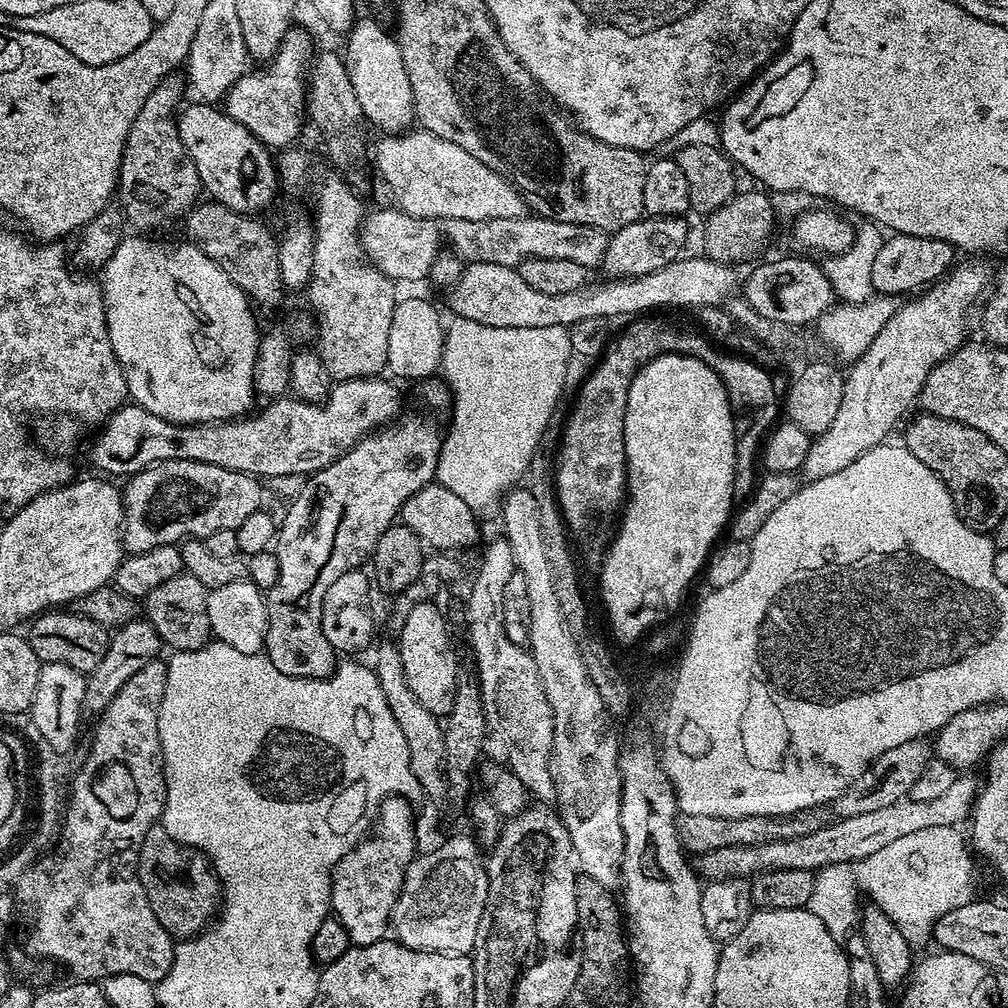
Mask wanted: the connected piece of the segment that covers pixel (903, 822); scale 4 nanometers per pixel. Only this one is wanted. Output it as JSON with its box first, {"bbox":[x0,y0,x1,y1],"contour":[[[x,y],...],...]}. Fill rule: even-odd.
{"bbox":[697,774,978,880],"contour":[[[972,774],[957,775],[952,785],[930,802],[918,802],[905,798],[893,802],[890,806],[873,810],[870,814],[857,814],[855,818],[833,819],[826,822],[822,830],[814,834],[804,834],[802,838],[786,841],[750,845],[736,845],[709,852],[699,864],[697,871],[705,879],[725,880],[728,877],[750,878],[771,869],[806,870],[815,873],[831,864],[855,865],[855,860],[868,860],[879,852],[887,850],[899,840],[915,838],[919,832],[939,830],[942,826],[960,826],[971,817],[972,806],[976,802],[978,780]]]}

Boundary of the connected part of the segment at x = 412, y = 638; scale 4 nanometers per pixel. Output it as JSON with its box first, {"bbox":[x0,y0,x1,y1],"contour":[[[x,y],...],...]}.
{"bbox":[398,602,456,718],"contour":[[[436,602],[418,605],[406,618],[398,637],[402,654],[402,670],[406,670],[406,682],[410,682],[410,690],[426,706],[440,718],[454,706],[454,690],[456,689],[456,652],[452,649],[452,640],[448,637],[448,624],[440,613]]]}

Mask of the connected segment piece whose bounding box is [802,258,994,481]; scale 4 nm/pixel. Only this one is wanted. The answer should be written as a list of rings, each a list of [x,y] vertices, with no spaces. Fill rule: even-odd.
[[[983,259],[965,260],[968,260],[965,264],[957,263],[947,275],[912,298],[917,300],[909,304],[901,303],[869,349],[851,361],[849,368],[852,369],[847,369],[844,378],[838,418],[830,422],[830,430],[813,439],[810,454],[806,454],[802,469],[805,481],[830,478],[830,474],[846,470],[850,462],[885,443],[891,437],[888,435],[892,427],[909,415],[908,407],[919,401],[922,386],[934,366],[938,366],[951,352],[956,352],[965,344],[968,315],[976,303],[979,305],[985,299],[994,280],[993,269],[988,269],[980,261]]]

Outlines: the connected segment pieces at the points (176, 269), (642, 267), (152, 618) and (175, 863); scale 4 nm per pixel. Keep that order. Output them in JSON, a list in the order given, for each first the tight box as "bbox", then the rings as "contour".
[{"bbox":[102,234,262,424],"contour":[[[136,234],[133,240],[124,238],[120,241],[113,256],[102,268],[102,291],[104,293],[104,313],[108,323],[108,337],[112,343],[114,354],[124,371],[124,377],[128,383],[128,395],[135,403],[140,404],[150,414],[158,414],[158,418],[166,418],[175,424],[218,424],[221,420],[239,420],[253,411],[252,399],[257,399],[258,393],[254,387],[254,373],[256,370],[256,355],[260,350],[262,328],[256,325],[256,316],[252,313],[253,305],[248,295],[202,250],[198,250],[195,244],[171,244],[168,240],[143,240],[143,235]]]},{"bbox":[602,216,688,278],"contour":[[[648,216],[622,230],[611,233],[608,249],[602,265],[603,275],[608,278],[631,278],[654,274],[670,262],[685,255],[688,244],[688,224],[684,216]]]},{"bbox":[142,570,213,652],"contour":[[[187,570],[179,572],[174,578],[162,582],[155,590],[150,590],[142,598],[142,616],[154,626],[169,649],[178,652],[193,652],[204,648],[213,639],[210,619],[207,613],[207,596],[209,589],[198,582]]]},{"bbox":[136,826,222,938],"contour":[[[162,826],[146,830],[136,863],[136,873],[146,890],[146,902],[154,910],[154,918],[173,938],[199,936],[222,903],[222,885],[216,878],[212,863],[202,852],[185,850]]]}]

